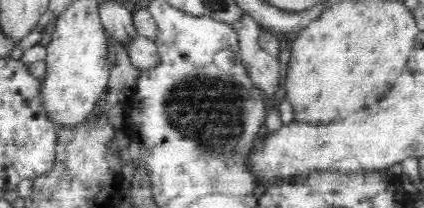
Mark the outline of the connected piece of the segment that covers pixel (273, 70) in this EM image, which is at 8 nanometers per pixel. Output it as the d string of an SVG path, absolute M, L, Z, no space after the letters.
M246 17L237 25L239 41L241 41L241 55L243 64L252 80L252 85L260 91L260 94L268 103L273 102L273 96L281 88L281 66L279 59L269 56L258 45L258 36L261 26L252 17Z

